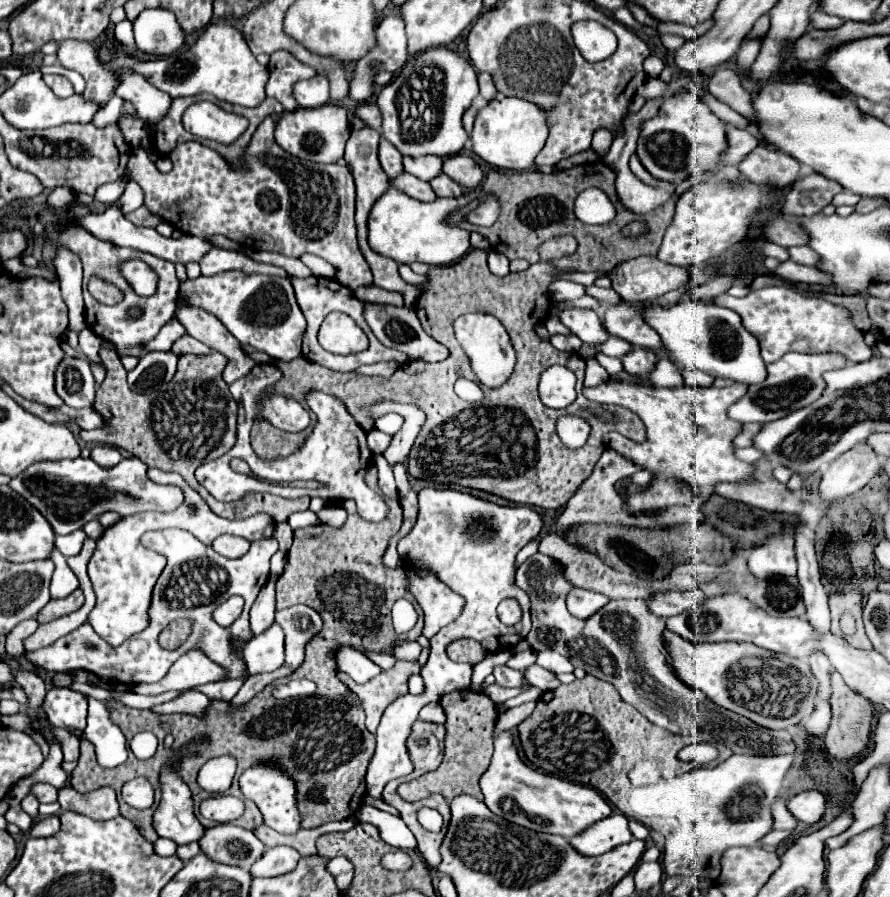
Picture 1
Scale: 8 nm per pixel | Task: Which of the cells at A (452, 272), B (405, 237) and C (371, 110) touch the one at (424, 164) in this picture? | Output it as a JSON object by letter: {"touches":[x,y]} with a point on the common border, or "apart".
{"A":"apart","B":"apart","C":"apart"}

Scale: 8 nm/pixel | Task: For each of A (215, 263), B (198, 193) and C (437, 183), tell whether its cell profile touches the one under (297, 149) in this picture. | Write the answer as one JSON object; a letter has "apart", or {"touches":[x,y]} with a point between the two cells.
{"A":"apart","B":{"touches":[294,155]},"C":"apart"}

